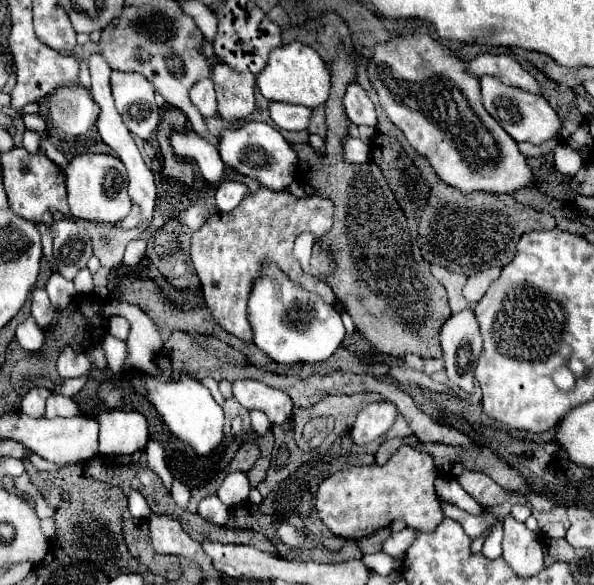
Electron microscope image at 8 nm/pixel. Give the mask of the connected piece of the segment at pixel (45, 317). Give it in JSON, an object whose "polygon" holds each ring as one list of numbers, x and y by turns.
{"polygon":[[38,287,32,291,32,317,36,319,36,323,42,329,46,329,54,317,54,307,48,299,48,293,44,289,38,289]]}

